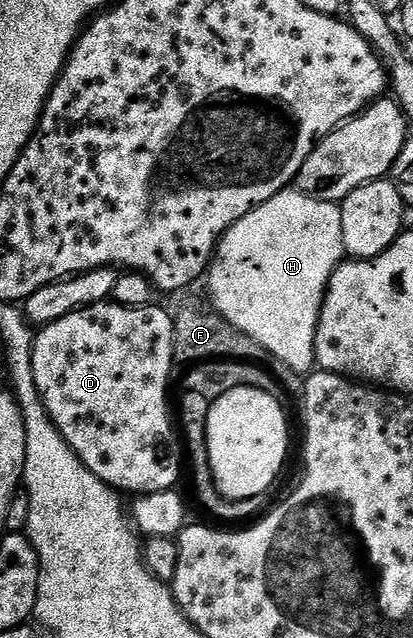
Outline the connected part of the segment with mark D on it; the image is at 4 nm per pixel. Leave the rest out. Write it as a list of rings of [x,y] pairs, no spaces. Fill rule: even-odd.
[[[115,302],[87,304],[43,325],[36,332],[32,359],[40,400],[74,454],[104,484],[121,493],[141,496],[175,489],[180,480],[180,452],[182,456],[174,416],[168,413],[168,379],[176,360],[174,316],[164,308],[152,307],[127,308]]]

